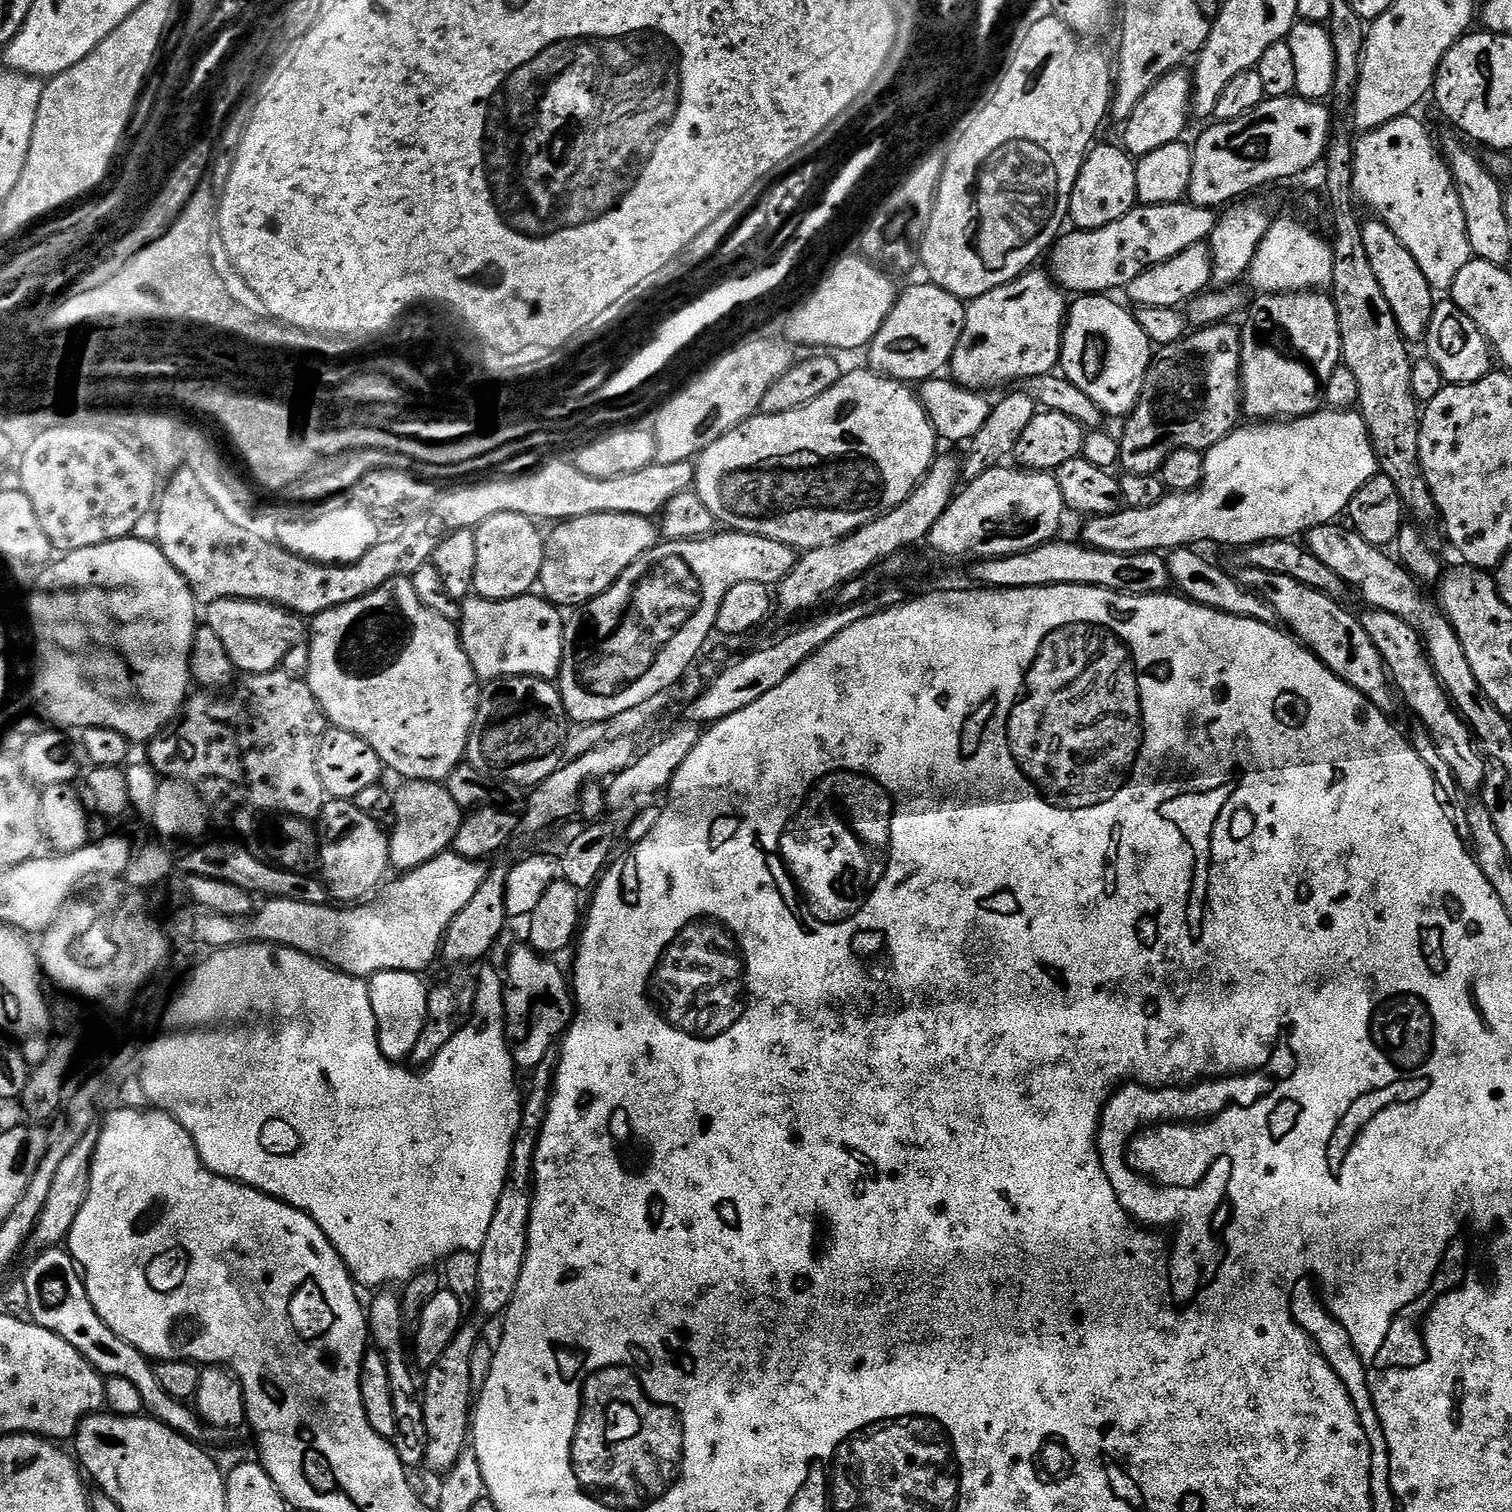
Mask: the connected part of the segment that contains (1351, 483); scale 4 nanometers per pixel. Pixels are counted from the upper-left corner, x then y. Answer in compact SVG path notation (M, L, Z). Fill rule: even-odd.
M1321 410L1316 412L1312 416L1299 416L1296 420L1285 419L1283 422L1252 422L1247 425L1249 428L1243 428L1243 426L1237 427L1231 432L1226 438L1222 438L1222 442L1218 442L1214 447L1207 449L1204 452L1204 477L1200 483L1200 487L1194 489L1192 492L1173 492L1171 494L1165 494L1162 498L1162 502L1157 502L1155 506L1146 506L1145 508L1129 508L1127 506L1120 509L1119 512L1114 514L1106 514L1105 516L1093 516L1091 518L1085 519L1084 523L1084 536L1082 536L1083 543L1090 545L1092 548L1097 548L1098 550L1106 550L1107 552L1113 552L1114 554L1138 554L1139 552L1158 552L1161 554L1167 553L1169 550L1175 550L1177 548L1186 548L1189 546L1204 546L1204 544L1209 540L1212 544L1240 544L1239 546L1247 546L1250 544L1261 544L1267 540L1290 540L1299 537L1299 532L1301 534L1307 534L1314 526L1322 526L1323 524L1333 523L1340 515L1343 517L1347 513L1348 506L1351 500L1356 494L1370 480L1373 476L1377 475L1378 467L1376 462L1376 450L1372 444L1371 438L1368 436L1367 424L1363 420L1359 411L1356 410Z

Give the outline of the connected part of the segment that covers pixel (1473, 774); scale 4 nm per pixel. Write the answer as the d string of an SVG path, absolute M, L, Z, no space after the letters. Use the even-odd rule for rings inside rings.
M1368 608L1359 613L1362 630L1370 634L1378 654L1382 654L1384 665L1388 667L1390 679L1398 693L1399 699L1408 703L1408 708L1417 716L1419 723L1429 732L1430 738L1436 743L1438 754L1446 760L1456 775L1457 781L1465 790L1483 789L1484 779L1488 773L1486 757L1472 729L1464 717L1456 711L1447 692L1436 677L1432 661L1420 636L1408 625L1408 621L1398 618L1398 614L1390 614L1386 610Z

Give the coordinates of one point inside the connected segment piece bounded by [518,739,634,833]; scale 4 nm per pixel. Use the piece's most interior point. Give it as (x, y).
(557, 798)

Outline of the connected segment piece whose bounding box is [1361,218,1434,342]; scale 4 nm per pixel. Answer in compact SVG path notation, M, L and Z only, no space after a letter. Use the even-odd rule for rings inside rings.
M1369 219L1361 223L1361 234L1370 267L1374 270L1379 285L1382 286L1382 291L1394 312L1394 318L1397 319L1401 334L1408 342L1423 341L1427 337L1428 327L1432 322L1433 286L1427 281L1426 275L1419 269L1413 255L1398 240L1397 234L1394 234L1390 226L1380 219Z

